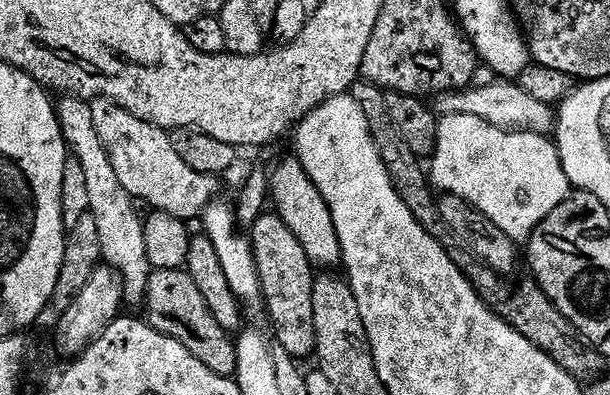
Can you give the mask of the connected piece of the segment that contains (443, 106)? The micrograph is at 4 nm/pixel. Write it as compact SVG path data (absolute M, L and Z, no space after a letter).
M496 80L488 88L476 88L471 85L465 90L456 90L437 95L433 99L432 109L439 116L476 116L501 130L523 130L533 134L549 135L556 126L556 114L551 107L540 104L514 80Z

